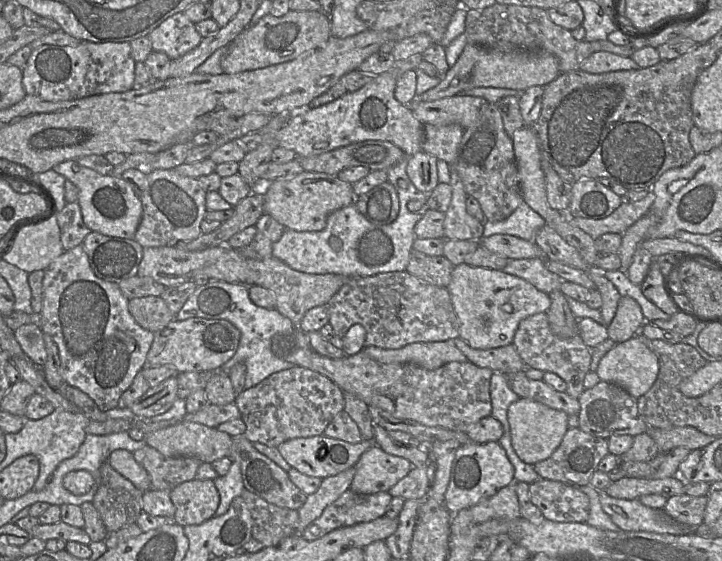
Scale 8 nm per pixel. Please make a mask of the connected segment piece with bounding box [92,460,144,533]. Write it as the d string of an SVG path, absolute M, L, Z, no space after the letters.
M110 462L101 468L101 482L92 500L108 533L135 524L142 510L143 491L115 471Z

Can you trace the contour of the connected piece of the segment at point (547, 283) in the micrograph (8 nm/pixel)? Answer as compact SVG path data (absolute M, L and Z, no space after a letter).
M543 257L509 260L502 272L520 277L547 294L560 290L564 281L546 268Z

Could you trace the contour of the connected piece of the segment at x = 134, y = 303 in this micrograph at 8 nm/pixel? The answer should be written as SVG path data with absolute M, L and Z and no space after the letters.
M161 296L133 298L129 300L128 310L142 328L153 333L175 319L175 315Z

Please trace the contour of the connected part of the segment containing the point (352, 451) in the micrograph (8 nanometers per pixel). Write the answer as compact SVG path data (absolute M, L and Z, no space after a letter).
M325 435L299 437L281 443L277 448L287 463L299 472L324 479L354 467L360 456L374 444L374 441L362 440L349 443Z

